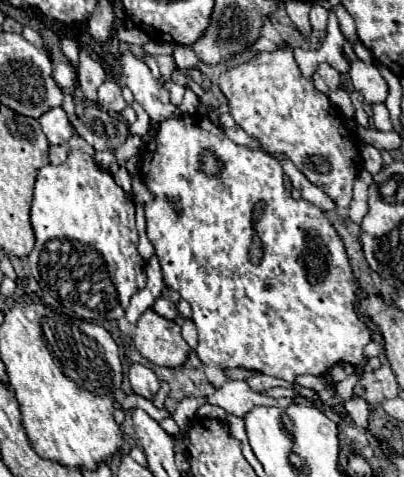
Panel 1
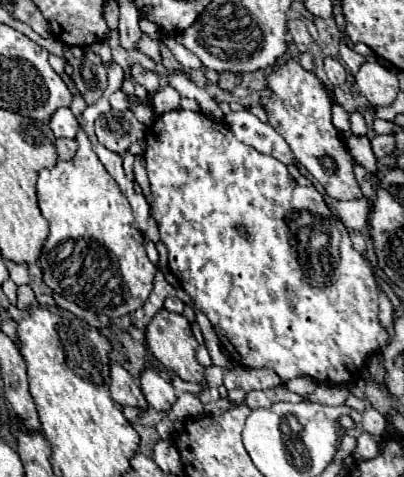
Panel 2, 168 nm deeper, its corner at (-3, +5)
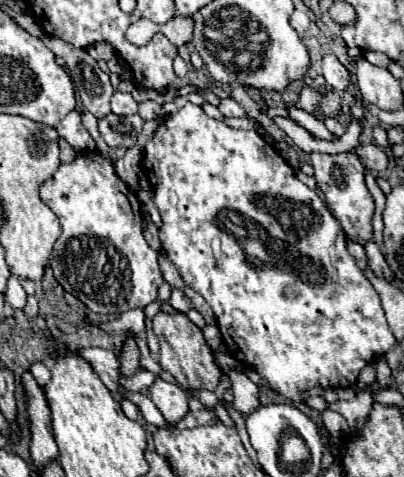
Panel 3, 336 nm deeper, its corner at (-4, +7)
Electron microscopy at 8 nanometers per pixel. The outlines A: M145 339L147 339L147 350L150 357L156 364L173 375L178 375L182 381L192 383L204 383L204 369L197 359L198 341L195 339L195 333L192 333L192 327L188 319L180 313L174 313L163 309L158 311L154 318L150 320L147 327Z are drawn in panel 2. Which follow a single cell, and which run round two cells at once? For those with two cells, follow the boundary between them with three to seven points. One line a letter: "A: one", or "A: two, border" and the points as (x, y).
A: one

